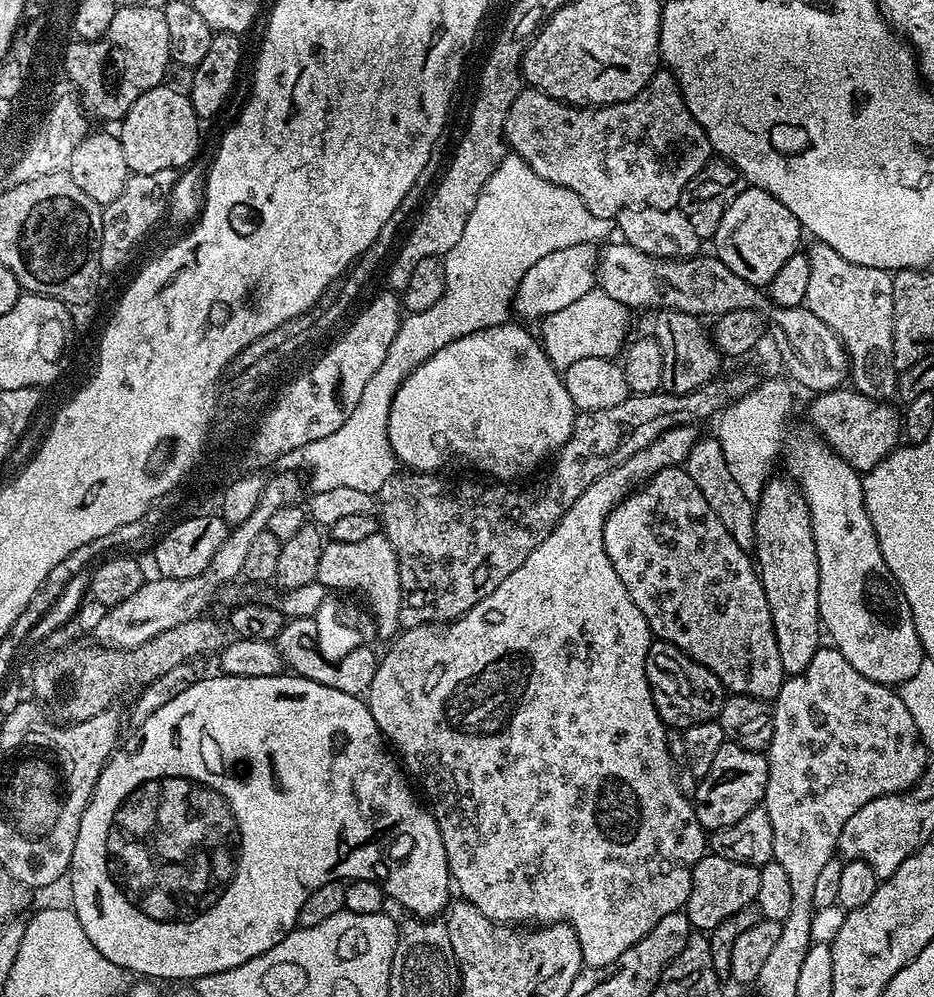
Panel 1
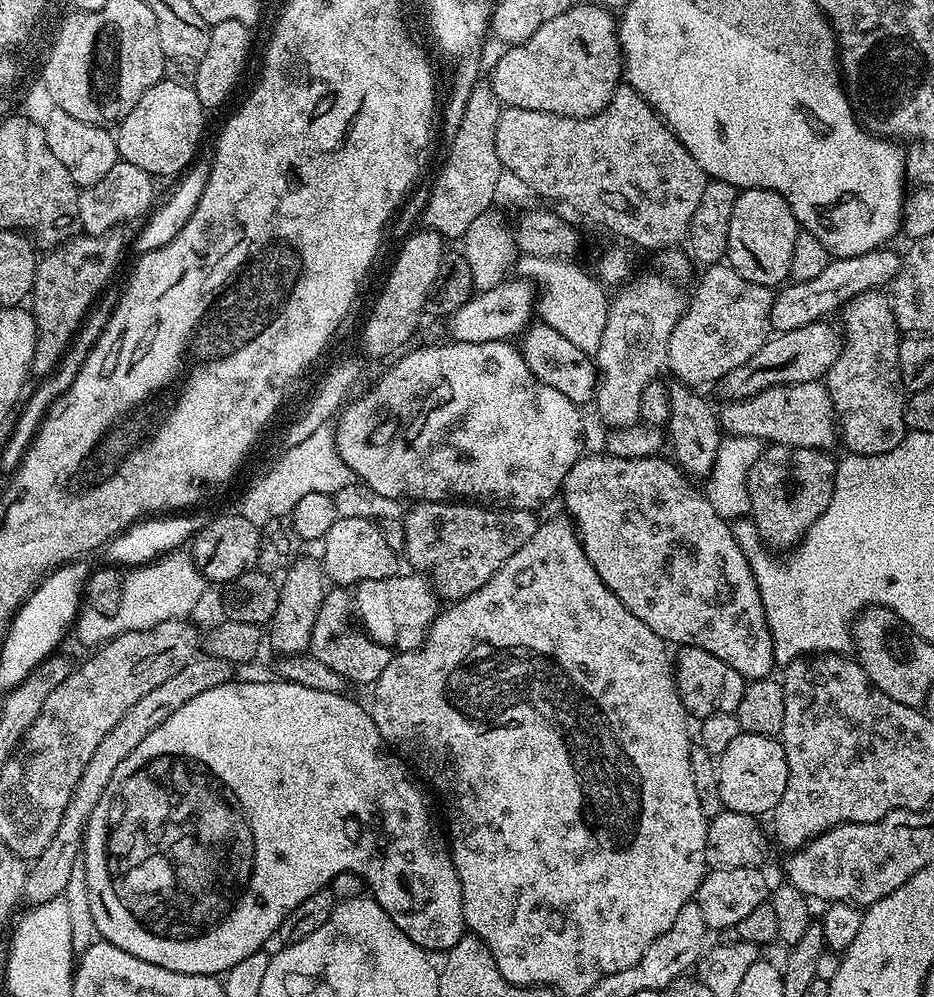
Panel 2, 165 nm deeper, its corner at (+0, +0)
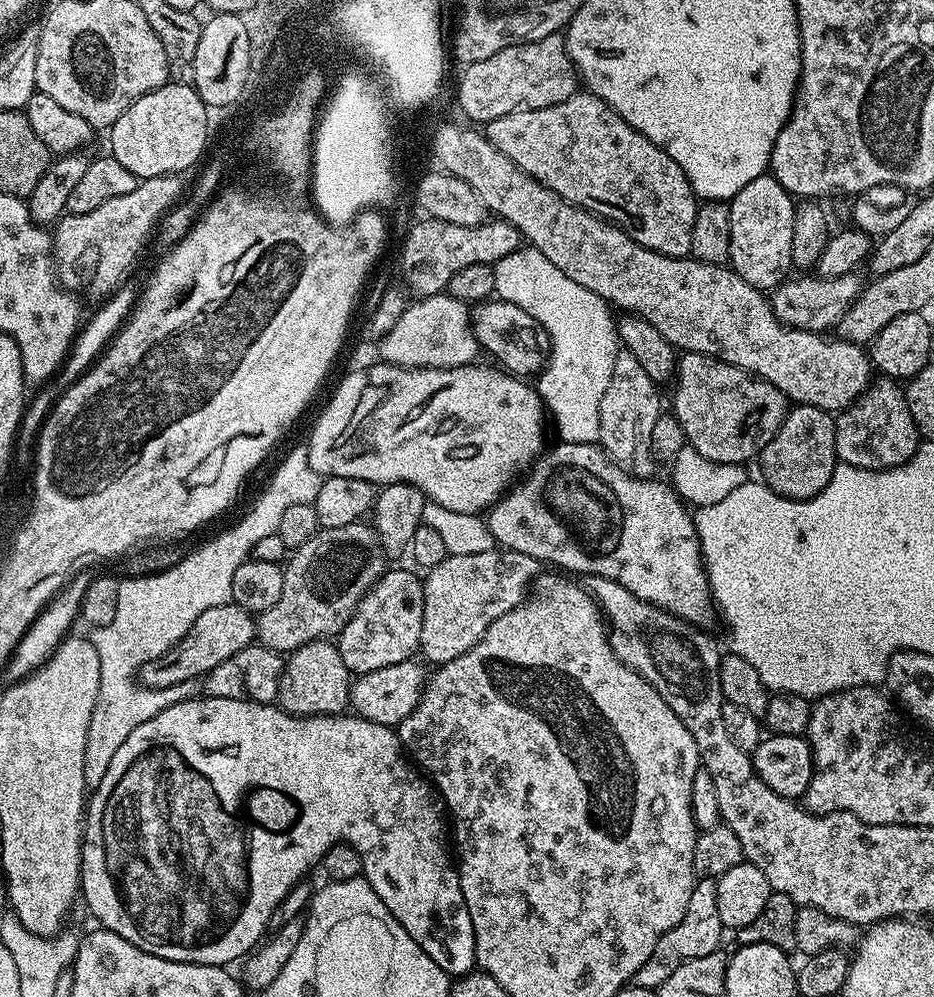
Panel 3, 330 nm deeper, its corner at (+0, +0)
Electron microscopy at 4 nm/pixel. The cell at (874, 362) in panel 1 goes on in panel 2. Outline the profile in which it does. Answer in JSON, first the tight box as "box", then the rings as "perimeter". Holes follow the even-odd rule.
{"box":[826,290,906,456],"perimeter":[[[871,290],[858,294],[843,306],[842,314],[844,328],[842,327],[840,356],[834,362],[834,366],[830,366],[826,377],[828,397],[832,400],[832,411],[838,425],[838,436],[842,444],[844,440],[849,453],[858,456],[884,454],[898,446],[898,442],[906,434],[904,424],[906,389],[900,380],[898,366],[898,350],[902,336],[897,329],[889,297],[883,291]]]}

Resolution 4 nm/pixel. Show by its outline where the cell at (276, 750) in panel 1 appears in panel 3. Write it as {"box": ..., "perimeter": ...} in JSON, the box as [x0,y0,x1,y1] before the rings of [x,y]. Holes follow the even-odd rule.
{"box":[80,696,476,978],"perimeter":[[[213,696],[196,699],[189,698],[170,706],[162,710],[162,714],[130,730],[130,738],[118,746],[114,758],[110,758],[110,767],[106,769],[102,782],[87,801],[84,849],[80,855],[80,890],[82,900],[88,903],[89,910],[96,915],[95,923],[99,927],[107,928],[126,938],[126,942],[134,942],[134,946],[163,960],[231,965],[231,960],[239,961],[261,943],[262,937],[268,932],[274,908],[286,898],[287,892],[294,885],[308,876],[307,872],[315,864],[317,867],[323,861],[326,850],[341,843],[358,850],[364,867],[362,875],[370,882],[374,894],[386,902],[386,910],[390,910],[406,934],[410,934],[410,938],[414,938],[414,942],[418,942],[418,946],[422,946],[422,950],[426,950],[426,954],[430,954],[438,966],[442,966],[444,973],[450,978],[459,978],[476,968],[474,926],[470,922],[470,910],[466,910],[466,898],[462,898],[460,873],[450,851],[450,824],[446,819],[446,805],[439,791],[415,767],[408,768],[409,757],[401,745],[399,735],[389,725],[370,722],[355,714],[291,716],[275,703],[259,704],[253,700]]]}

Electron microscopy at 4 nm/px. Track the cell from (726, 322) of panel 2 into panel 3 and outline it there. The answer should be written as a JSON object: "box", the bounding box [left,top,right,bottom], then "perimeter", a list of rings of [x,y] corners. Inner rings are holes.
{"box":[770,270,862,332],"perimeter":[[[853,270],[838,278],[825,280],[816,274],[800,274],[800,277],[789,278],[783,284],[771,289],[770,303],[774,314],[787,328],[801,328],[807,332],[824,332],[839,325],[862,291],[859,271]]]}

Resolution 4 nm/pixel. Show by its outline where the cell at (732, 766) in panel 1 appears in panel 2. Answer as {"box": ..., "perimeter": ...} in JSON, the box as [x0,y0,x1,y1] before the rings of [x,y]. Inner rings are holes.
{"box":[716,731,788,818],"perimeter":[[[740,731],[738,738],[733,738],[730,746],[726,746],[726,750],[722,750],[718,757],[716,773],[720,797],[727,811],[750,814],[757,818],[767,817],[776,811],[786,790],[788,767],[784,745],[775,736]]]}

